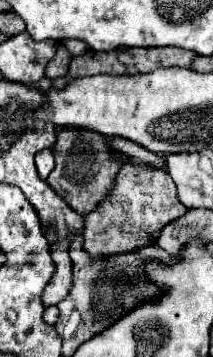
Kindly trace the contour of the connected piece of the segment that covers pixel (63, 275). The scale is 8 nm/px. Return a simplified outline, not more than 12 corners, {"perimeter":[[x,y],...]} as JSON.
{"perimeter":[[70,240],[52,244],[56,274],[42,294],[44,306],[70,294]]}

